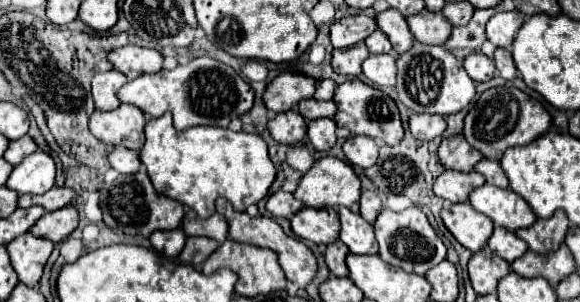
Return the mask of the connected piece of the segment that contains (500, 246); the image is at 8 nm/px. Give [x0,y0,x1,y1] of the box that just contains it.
[488,226,528,262]

